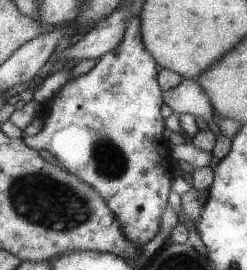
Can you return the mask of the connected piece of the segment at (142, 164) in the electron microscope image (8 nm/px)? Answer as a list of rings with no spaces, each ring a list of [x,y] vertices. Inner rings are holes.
[[[133,16],[126,23],[119,45],[102,55],[86,74],[65,83],[52,102],[47,100],[43,104],[47,113],[42,130],[34,136],[24,137],[29,147],[49,151],[61,167],[101,192],[120,219],[125,235],[140,246],[149,243],[159,233],[161,217],[169,203],[171,183],[177,173],[173,167],[172,147],[165,137],[165,117],[161,115],[164,95],[157,64],[146,48],[141,18]]]

